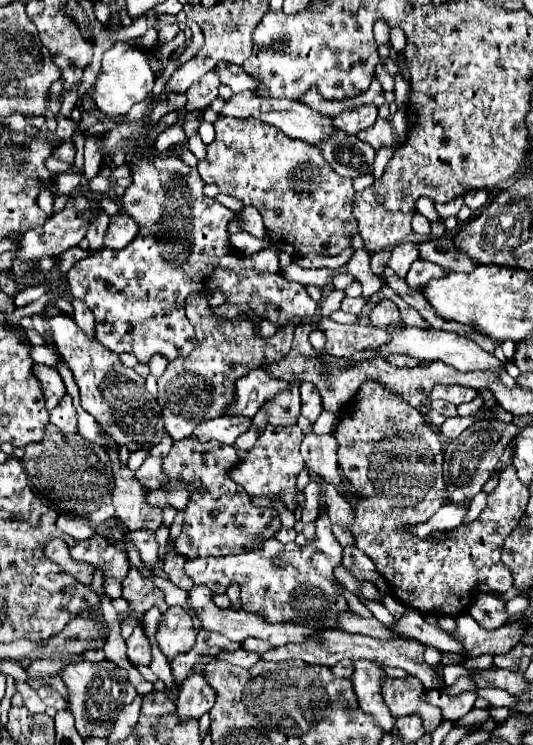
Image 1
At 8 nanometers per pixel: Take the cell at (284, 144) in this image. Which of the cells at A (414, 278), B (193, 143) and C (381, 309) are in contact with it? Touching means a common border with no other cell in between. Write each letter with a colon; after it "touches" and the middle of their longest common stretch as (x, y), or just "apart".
A: apart
B: touches (205, 154)
C: apart

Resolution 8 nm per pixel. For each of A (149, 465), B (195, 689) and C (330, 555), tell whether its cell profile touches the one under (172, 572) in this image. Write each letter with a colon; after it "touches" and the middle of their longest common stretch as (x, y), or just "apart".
A: apart
B: apart
C: touches (186, 574)

